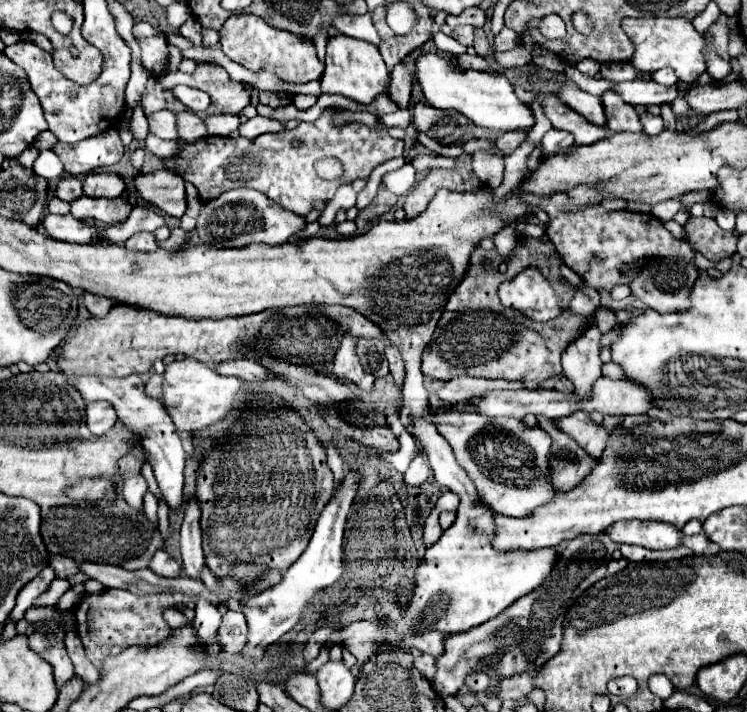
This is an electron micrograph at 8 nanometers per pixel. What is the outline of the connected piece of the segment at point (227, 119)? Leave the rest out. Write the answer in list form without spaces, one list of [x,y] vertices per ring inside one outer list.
[[[218,114],[218,116],[206,116],[204,124],[208,128],[210,136],[228,136],[240,126],[238,114]]]

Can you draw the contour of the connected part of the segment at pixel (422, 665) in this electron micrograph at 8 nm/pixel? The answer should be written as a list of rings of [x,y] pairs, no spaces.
[[[412,650],[412,656],[414,656],[414,666],[416,670],[424,676],[424,678],[432,678],[434,676],[434,658],[430,654],[424,654],[420,650]]]

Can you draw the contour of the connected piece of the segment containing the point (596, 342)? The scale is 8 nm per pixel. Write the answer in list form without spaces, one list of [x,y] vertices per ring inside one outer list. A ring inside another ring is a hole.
[[[596,320],[588,324],[588,330],[580,334],[580,338],[574,338],[572,344],[562,354],[562,368],[564,376],[576,384],[576,394],[578,396],[588,396],[592,384],[602,376],[600,368],[600,330],[596,326]]]

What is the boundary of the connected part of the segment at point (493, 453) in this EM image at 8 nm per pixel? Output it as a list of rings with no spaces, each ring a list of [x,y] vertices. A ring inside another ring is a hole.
[[[466,410],[436,413],[433,423],[452,446],[458,464],[472,478],[482,502],[494,512],[522,518],[556,496],[556,490],[548,484],[552,440],[542,428],[524,428],[516,418],[484,418],[478,412]],[[524,470],[528,470],[528,476],[522,474]]]

